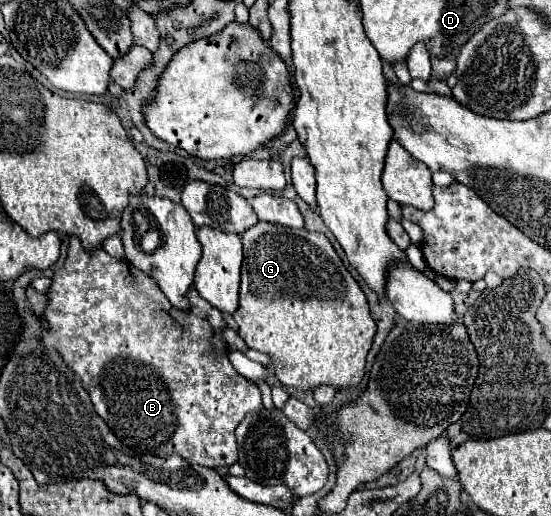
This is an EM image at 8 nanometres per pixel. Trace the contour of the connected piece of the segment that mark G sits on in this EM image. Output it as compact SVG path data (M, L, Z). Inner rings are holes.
M257 222L241 236L243 266L239 308L233 312L233 318L239 324L239 336L249 348L265 352L273 358L275 376L285 386L313 390L319 384L329 384L335 388L359 384L365 370L365 356L371 348L377 326L369 314L363 290L343 266L327 236L305 228L293 230L267 222Z

